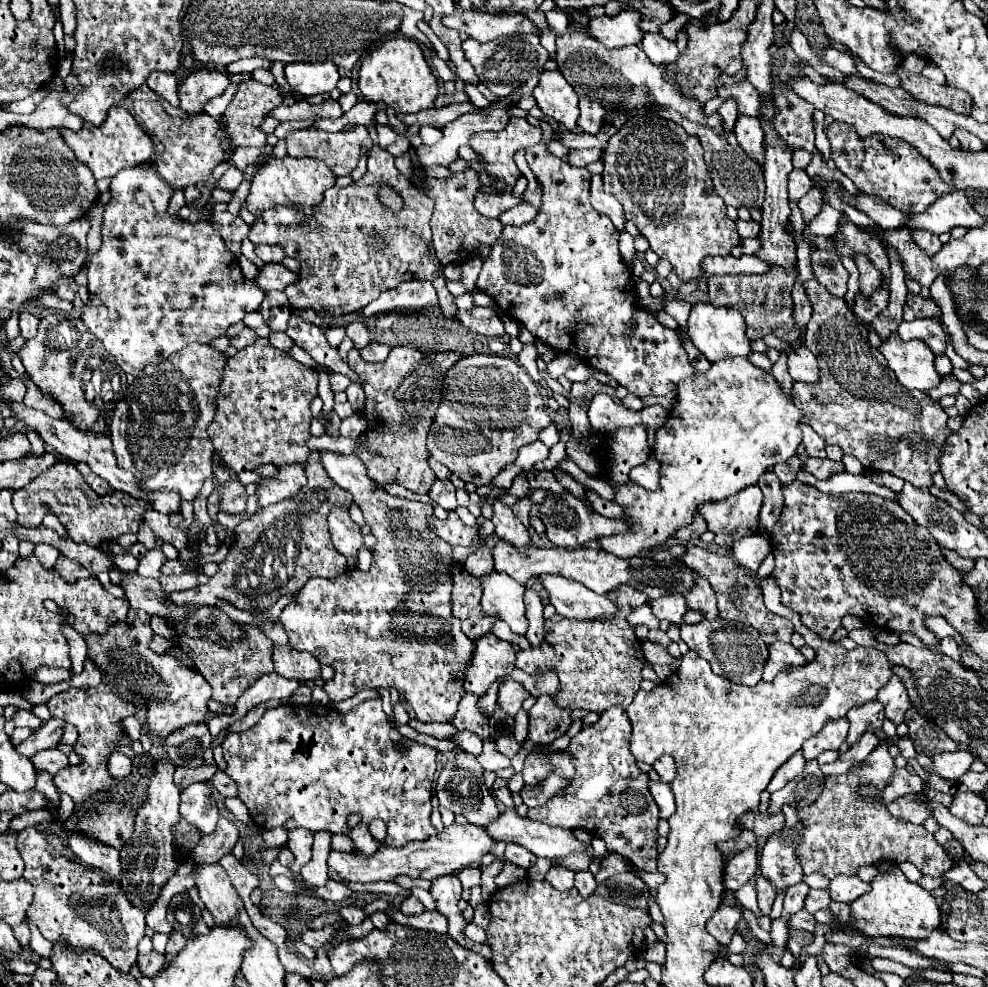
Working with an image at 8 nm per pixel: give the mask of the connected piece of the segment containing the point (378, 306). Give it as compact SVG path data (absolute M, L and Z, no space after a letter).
M412 280L404 282L394 290L383 292L376 300L367 304L361 312L362 319L368 319L376 312L383 312L384 308L422 308L438 304L436 290L428 280Z

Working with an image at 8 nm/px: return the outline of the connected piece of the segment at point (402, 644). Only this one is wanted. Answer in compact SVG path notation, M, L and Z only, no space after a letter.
M322 450L320 452L320 462L326 470L326 474L340 486L340 488L346 488L352 496L354 496L354 502L362 508L364 512L364 518L366 518L366 524L372 528L372 534L378 538L378 546L376 546L376 552L374 552L374 562L370 566L370 572L346 572L348 578L342 576L336 576L336 578L310 578L306 582L306 586L300 590L300 594L296 594L296 598L284 608L284 616L280 614L278 622L282 624L284 632L288 634L288 640L290 640L290 646L296 648L296 650L306 650L310 652L312 656L318 658L320 664L328 664L336 670L334 678L324 682L324 692L330 696L332 702L342 702L346 698L352 698L354 694L366 690L366 688L396 688L400 694L404 694L404 700L414 708L416 712L416 718L420 722L450 722L456 714L456 706L460 702L460 698L464 696L464 688L462 688L462 682L452 682L452 676L450 672L454 670L466 670L468 668L468 660L472 658L472 652L474 652L474 644L472 640L468 640L468 636L460 630L460 620L456 620L452 616L452 598L450 598L450 590L452 590L452 578L450 578L450 566L452 566L452 556L450 556L450 550L452 546L444 540L440 540L438 536L434 536L430 530L428 530L428 518L432 518L432 506L430 504L424 504L424 502L416 502L416 500L410 500L410 498L402 498L402 496L390 496L384 492L382 486L378 484L372 484L372 480L368 478L366 474L366 466L362 464L362 460L356 456L356 454L336 454L336 452L328 452L328 450Z

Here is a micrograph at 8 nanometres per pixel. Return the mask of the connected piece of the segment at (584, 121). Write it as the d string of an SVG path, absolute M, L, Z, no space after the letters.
M580 98L580 116L578 116L578 126L588 132L588 134L598 134L600 124L602 124L604 108L598 100L592 98Z

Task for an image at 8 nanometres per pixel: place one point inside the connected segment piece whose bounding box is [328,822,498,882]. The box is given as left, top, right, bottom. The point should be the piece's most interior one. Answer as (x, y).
(460, 845)

